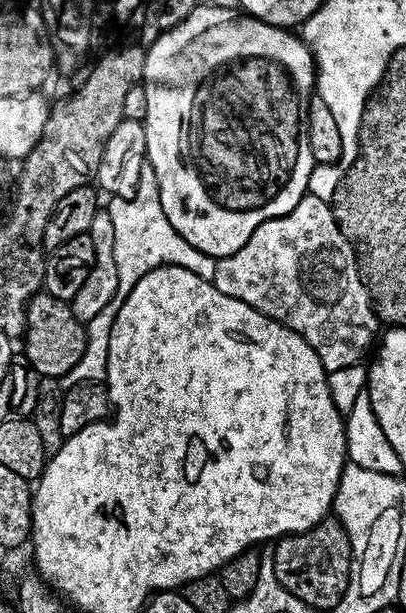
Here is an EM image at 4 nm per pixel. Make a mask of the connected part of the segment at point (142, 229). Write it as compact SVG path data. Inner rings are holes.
M150 196L146 202L146 207L134 207L134 204L126 204L122 211L116 214L116 276L120 276L120 281L116 284L116 296L104 304L104 308L86 326L86 347L84 356L80 356L80 364L72 368L61 378L63 387L75 386L78 382L101 382L106 380L106 361L108 360L108 336L112 332L112 320L116 312L120 312L120 304L128 300L128 292L136 288L136 280L157 266L177 266L180 265L196 272L196 276L213 279L215 259L210 258L204 252L192 248L192 244L185 242L168 224L164 216L164 208L158 204L157 197Z

